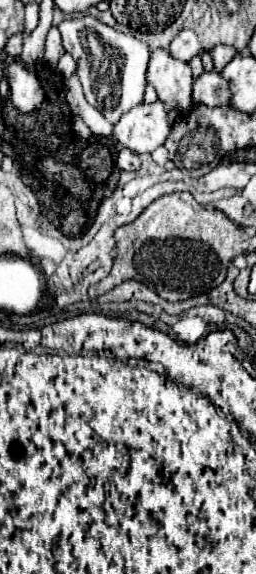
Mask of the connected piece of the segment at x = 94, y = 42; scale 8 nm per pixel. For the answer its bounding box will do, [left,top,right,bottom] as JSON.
[57,16,151,124]

